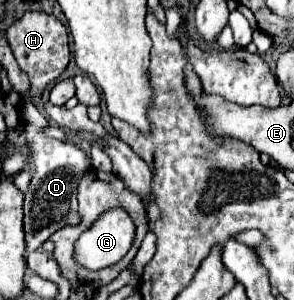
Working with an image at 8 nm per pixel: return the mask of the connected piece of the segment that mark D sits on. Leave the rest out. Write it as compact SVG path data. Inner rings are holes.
M29 102L23 108L23 118L27 122L25 126L25 138L31 150L31 162L33 162L33 178L29 182L29 188L25 192L25 208L23 208L23 232L25 232L25 246L27 254L31 250L37 250L45 240L51 238L53 232L61 230L69 222L77 226L81 222L79 218L79 206L77 206L77 184L87 168L91 168L89 158L85 152L81 152L73 144L59 142L55 138L49 138L43 134L45 128L49 128L49 120Z

